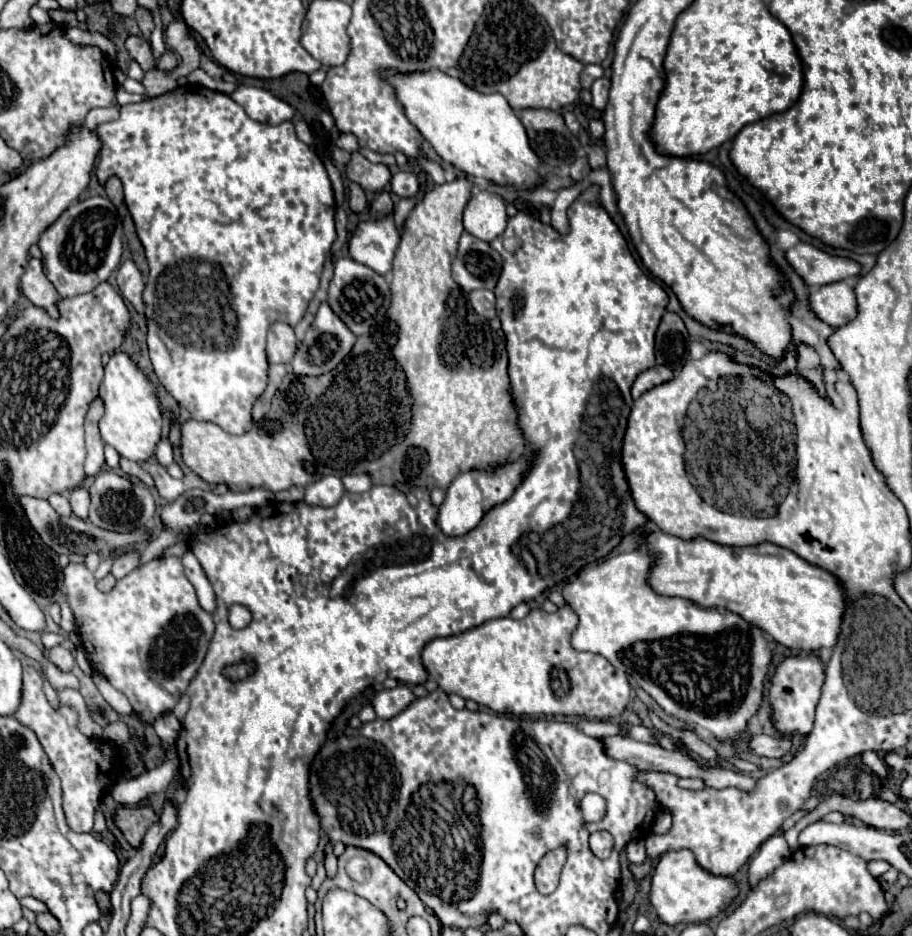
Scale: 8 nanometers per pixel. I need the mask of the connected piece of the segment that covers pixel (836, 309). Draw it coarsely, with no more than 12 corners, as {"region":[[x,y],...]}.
{"region":[[849,282],[809,292],[809,308],[831,328],[857,316]]}

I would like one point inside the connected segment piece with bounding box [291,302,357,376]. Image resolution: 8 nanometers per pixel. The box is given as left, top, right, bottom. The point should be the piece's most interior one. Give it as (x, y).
(328, 341)

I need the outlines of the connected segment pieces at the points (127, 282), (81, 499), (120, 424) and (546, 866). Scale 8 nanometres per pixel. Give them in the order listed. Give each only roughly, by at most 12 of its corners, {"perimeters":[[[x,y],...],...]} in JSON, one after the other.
{"perimeters":[[[133,260],[119,266],[121,296],[137,312],[145,312],[145,280]],[[87,488],[71,492],[71,508],[79,518],[87,518],[89,492]],[[125,352],[105,366],[101,438],[145,462],[163,416],[149,378]],[[565,846],[543,856],[535,870],[539,893],[555,891],[565,860]]]}

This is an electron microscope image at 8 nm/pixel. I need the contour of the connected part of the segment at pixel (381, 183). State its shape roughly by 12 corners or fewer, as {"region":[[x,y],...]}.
{"region":[[351,154],[345,176],[369,192],[391,180],[385,164]]}

